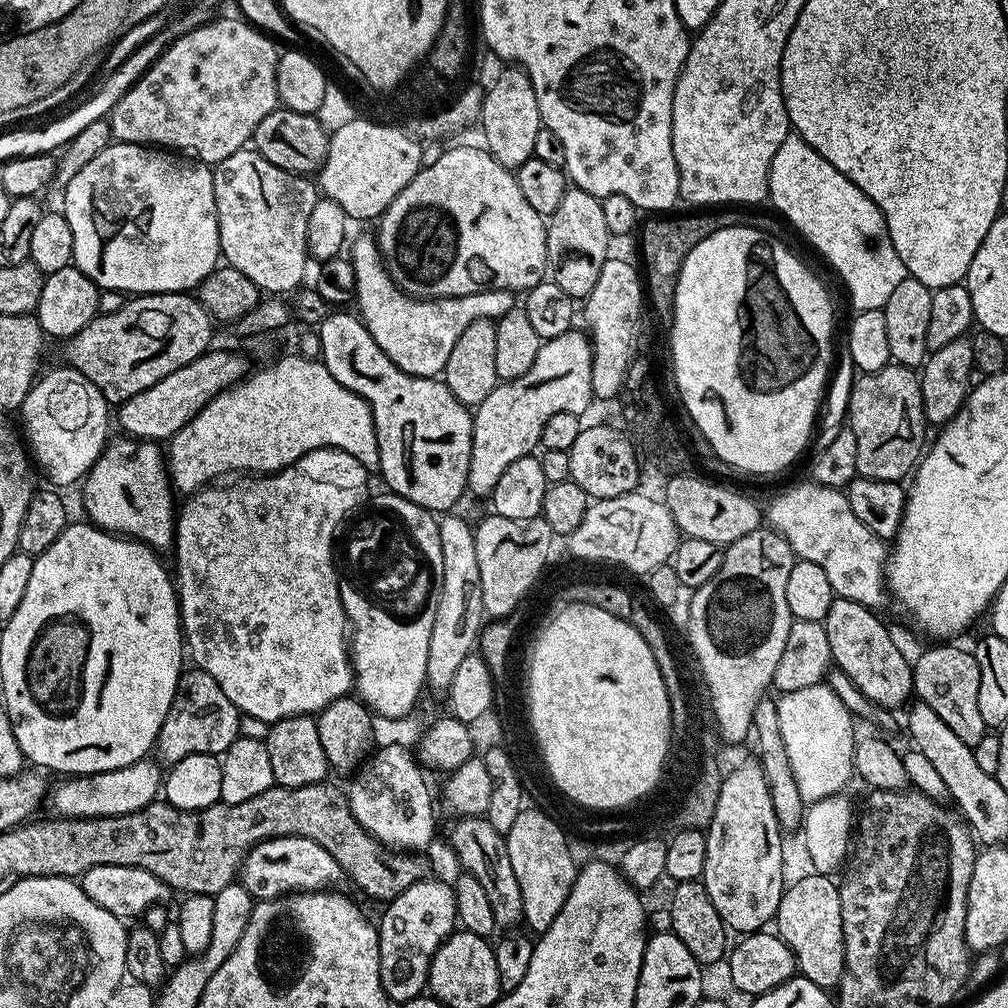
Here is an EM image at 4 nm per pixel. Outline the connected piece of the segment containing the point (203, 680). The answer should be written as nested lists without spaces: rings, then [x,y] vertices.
[[[199,670],[185,671],[176,690],[176,701],[170,706],[170,714],[156,739],[155,751],[160,752],[159,759],[168,766],[177,764],[182,758],[190,758],[190,754],[219,757],[240,739],[240,720],[241,712],[230,698],[226,698],[226,694],[222,694],[222,686],[218,686],[210,674]]]

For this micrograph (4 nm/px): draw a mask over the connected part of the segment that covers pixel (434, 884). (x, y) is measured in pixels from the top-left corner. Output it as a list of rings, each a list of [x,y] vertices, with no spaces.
[[[425,878],[414,882],[398,898],[387,901],[383,905],[384,913],[378,919],[378,931],[380,934],[380,977],[382,978],[382,990],[388,995],[393,1005],[403,1006],[408,1000],[421,995],[427,989],[428,975],[434,954],[442,946],[442,942],[452,935],[457,927],[456,919],[456,895],[452,884],[443,884],[440,880]]]

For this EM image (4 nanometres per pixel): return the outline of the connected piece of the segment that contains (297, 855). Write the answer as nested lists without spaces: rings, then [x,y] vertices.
[[[276,836],[262,841],[250,850],[242,869],[243,886],[256,900],[272,900],[293,892],[328,890],[339,885],[336,884],[339,880],[342,880],[342,873],[338,862],[334,862],[318,842],[301,836]]]

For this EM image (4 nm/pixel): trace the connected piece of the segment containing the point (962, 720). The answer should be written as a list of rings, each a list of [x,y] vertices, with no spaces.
[[[940,642],[933,656],[920,656],[914,660],[912,686],[915,695],[930,706],[942,721],[954,730],[964,743],[974,746],[982,742],[989,731],[978,711],[978,662],[975,651],[955,648],[955,643]]]

